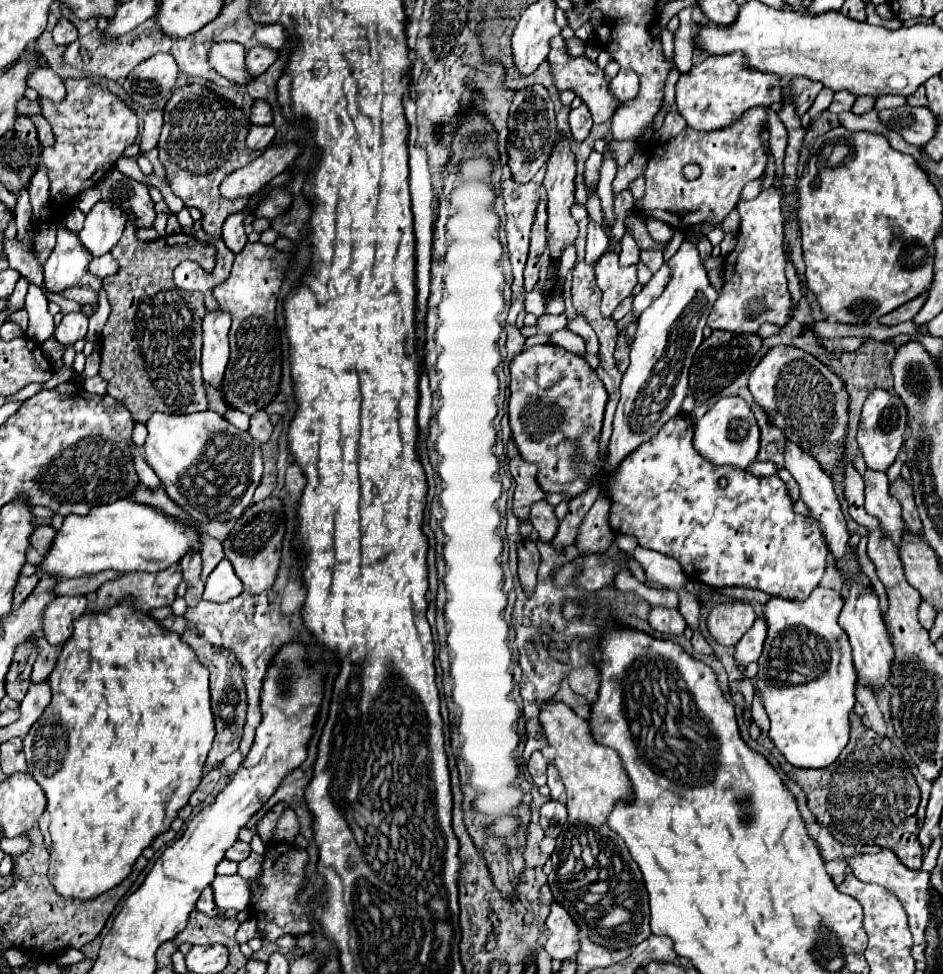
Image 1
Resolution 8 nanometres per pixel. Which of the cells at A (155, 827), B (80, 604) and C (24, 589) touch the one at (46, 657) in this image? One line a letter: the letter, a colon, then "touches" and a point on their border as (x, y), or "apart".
A: touches (55, 662)
B: touches (50, 642)
C: apart

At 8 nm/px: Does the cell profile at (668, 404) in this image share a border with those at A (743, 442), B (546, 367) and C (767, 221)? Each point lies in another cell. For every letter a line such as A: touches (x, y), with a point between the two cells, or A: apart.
A: apart
B: touches (607, 463)
C: touches (710, 308)

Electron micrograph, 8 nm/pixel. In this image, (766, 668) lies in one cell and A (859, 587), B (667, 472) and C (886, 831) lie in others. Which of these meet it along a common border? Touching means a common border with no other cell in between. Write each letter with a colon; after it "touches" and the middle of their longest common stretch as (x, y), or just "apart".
A: touches (848, 638)
B: touches (794, 599)
C: touches (831, 763)

